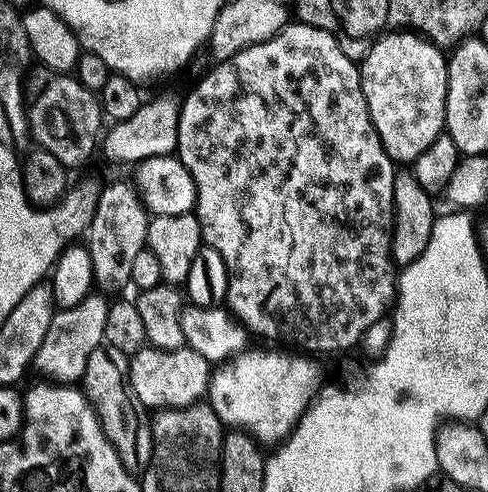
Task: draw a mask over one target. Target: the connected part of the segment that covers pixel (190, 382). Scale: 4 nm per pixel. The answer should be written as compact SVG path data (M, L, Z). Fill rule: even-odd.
M150 348L141 355L140 361L142 366L132 370L132 390L143 407L190 408L207 397L212 379L212 366L196 351L189 348L180 350Z

